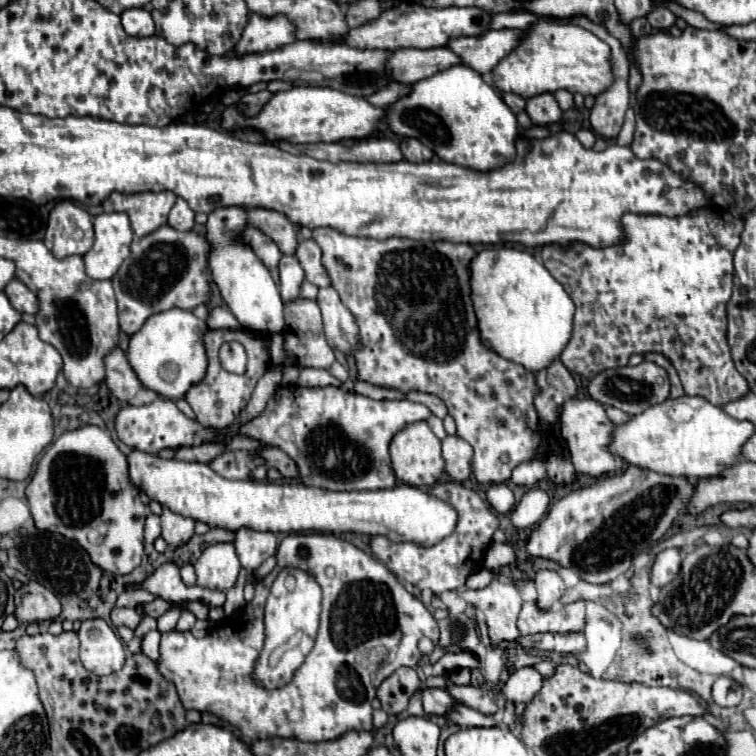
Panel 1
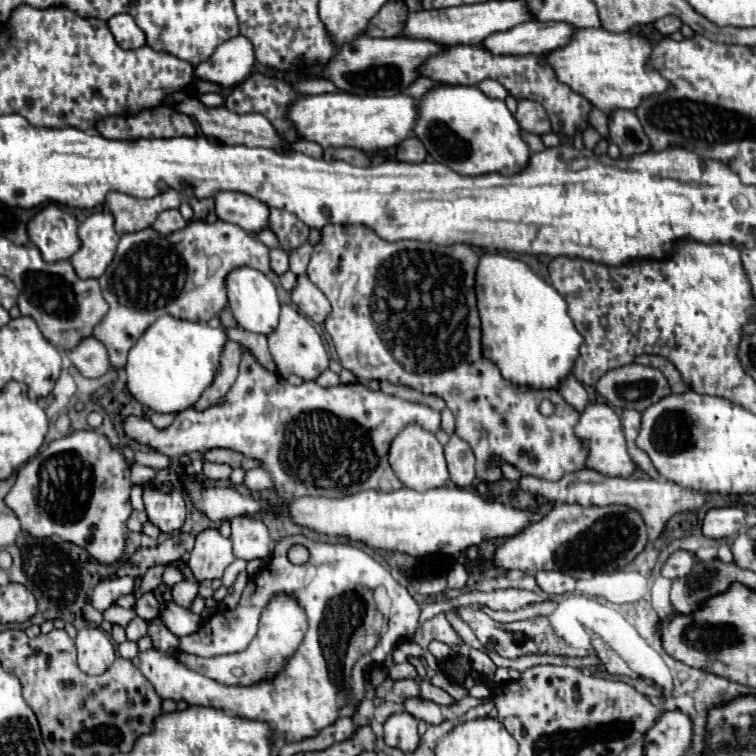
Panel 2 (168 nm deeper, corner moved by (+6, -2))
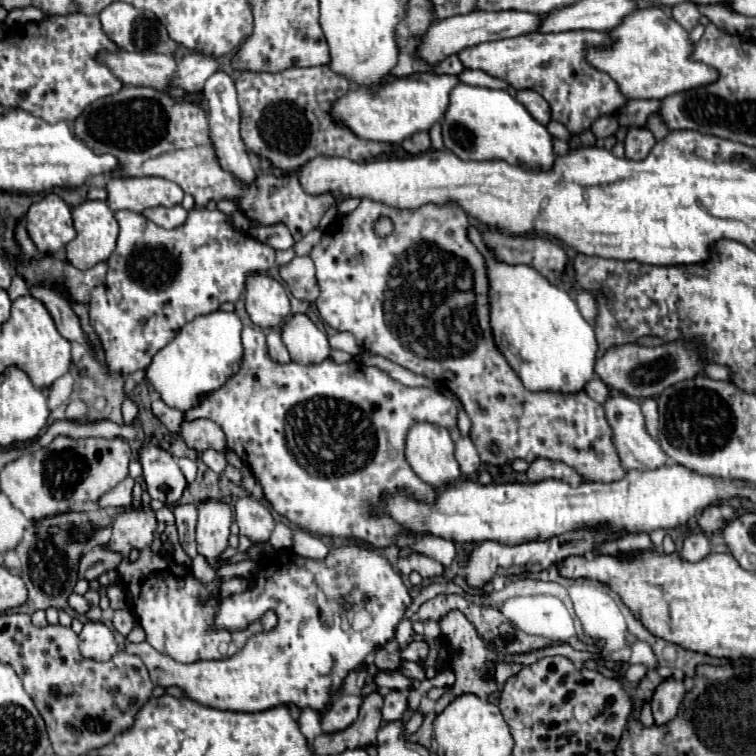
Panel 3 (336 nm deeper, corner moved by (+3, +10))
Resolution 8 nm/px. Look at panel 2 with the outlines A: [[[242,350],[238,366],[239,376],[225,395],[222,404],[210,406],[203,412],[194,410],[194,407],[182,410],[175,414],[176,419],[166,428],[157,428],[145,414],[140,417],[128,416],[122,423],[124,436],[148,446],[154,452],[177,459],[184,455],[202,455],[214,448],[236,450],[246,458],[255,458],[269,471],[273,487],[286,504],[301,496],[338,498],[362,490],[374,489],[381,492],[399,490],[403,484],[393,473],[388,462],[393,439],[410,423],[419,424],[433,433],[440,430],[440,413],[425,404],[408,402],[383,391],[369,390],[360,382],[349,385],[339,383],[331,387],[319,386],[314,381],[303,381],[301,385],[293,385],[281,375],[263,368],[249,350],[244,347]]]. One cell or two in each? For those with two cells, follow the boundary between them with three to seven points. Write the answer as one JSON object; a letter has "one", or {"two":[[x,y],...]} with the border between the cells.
{"A":"one"}

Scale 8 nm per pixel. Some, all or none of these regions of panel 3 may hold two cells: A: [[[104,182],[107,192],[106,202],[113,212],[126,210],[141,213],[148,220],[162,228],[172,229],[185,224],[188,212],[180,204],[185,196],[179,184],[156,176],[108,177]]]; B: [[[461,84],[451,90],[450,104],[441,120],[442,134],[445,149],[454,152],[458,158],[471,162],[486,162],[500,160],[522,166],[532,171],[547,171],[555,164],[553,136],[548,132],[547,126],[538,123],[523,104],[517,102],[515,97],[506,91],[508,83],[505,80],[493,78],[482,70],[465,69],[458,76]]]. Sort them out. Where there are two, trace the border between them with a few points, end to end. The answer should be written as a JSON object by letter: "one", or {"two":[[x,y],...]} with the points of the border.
{"A":{"two":[[179,204],[169,207],[164,205],[147,207],[140,212]]},"B":{"two":[[461,83],[483,86],[505,90]]}}

